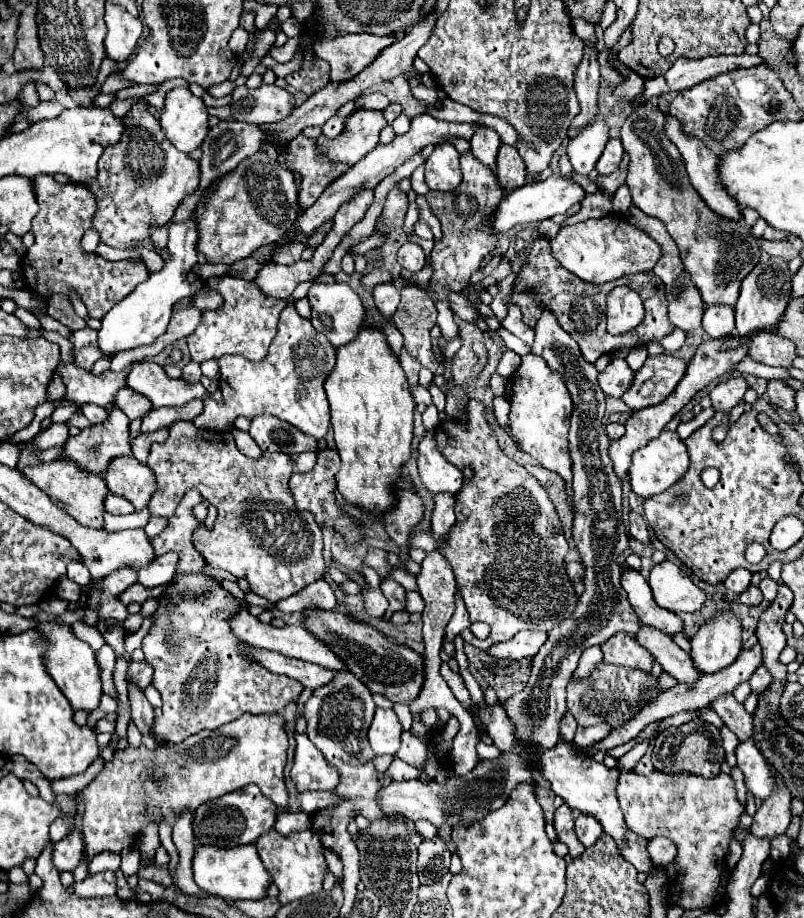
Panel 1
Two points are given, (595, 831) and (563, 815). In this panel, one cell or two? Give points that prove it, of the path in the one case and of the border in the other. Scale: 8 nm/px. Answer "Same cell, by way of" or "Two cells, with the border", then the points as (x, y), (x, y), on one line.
Two cells, with the border (575, 812), (575, 832), (577, 838), (586, 847)

